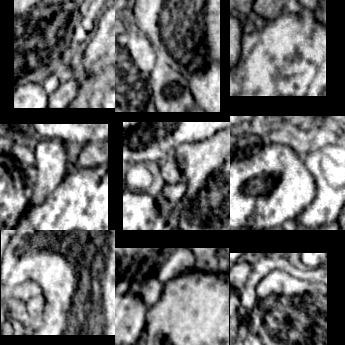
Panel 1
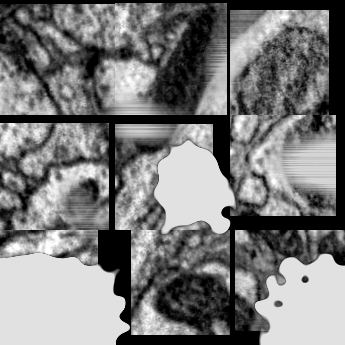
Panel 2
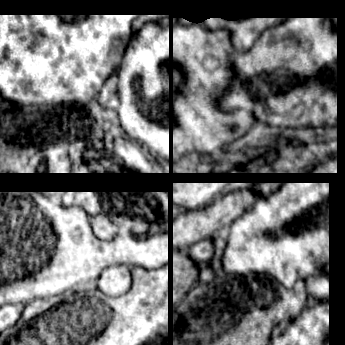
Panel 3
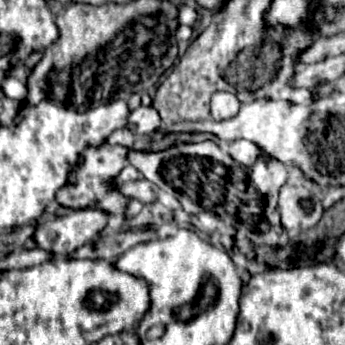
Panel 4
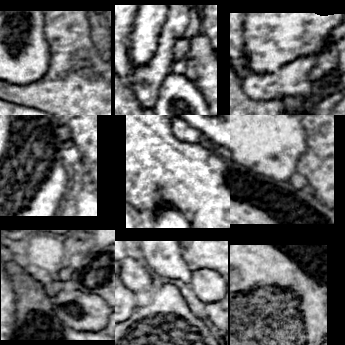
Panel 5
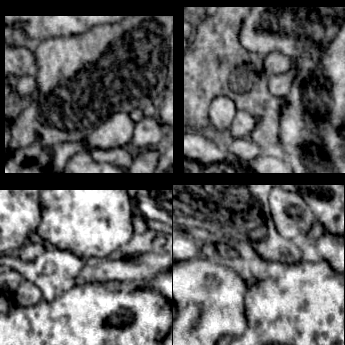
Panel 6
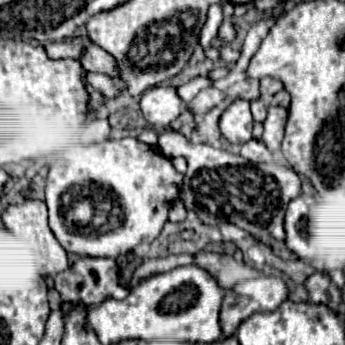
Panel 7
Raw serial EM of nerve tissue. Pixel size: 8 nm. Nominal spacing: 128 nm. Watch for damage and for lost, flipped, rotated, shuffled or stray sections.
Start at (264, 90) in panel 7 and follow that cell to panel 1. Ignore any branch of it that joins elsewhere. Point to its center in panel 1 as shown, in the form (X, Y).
(24, 292)

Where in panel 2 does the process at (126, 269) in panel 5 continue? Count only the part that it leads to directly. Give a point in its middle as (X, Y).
(252, 191)

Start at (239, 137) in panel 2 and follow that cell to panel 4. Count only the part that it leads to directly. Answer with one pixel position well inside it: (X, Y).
(224, 106)

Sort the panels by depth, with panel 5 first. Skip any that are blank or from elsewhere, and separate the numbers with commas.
5, 2, 3, 4, 6, 1, 7

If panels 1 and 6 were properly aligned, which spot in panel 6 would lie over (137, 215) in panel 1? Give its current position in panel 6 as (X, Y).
(9, 109)

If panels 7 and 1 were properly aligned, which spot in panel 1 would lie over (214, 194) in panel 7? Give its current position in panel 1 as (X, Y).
(292, 320)

